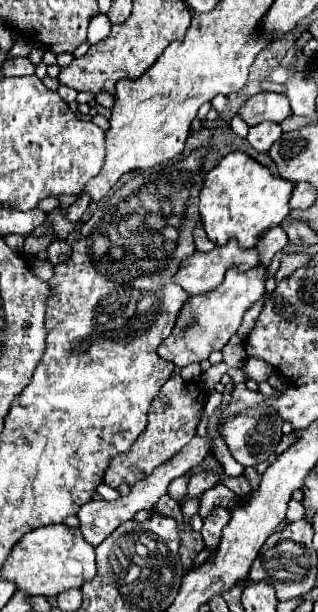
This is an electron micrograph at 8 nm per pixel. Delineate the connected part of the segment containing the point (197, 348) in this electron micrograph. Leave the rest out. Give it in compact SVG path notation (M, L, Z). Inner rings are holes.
M256 265L254 269L248 269L246 273L238 269L228 269L224 281L202 295L192 295L184 301L176 325L172 329L172 335L168 335L162 345L158 347L158 355L166 361L172 361L178 367L186 367L188 363L200 363L208 359L212 351L222 351L222 347L228 343L228 339L238 331L242 325L244 313L264 297L266 293L266 273L268 269L264 265Z

